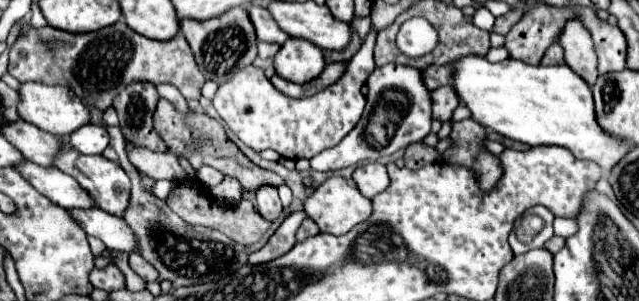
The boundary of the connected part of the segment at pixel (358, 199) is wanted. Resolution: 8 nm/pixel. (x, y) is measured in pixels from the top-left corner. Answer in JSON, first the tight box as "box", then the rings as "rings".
{"box":[305,177,371,235],"rings":[[[329,177],[325,183],[315,187],[315,191],[305,201],[305,213],[319,225],[321,233],[343,235],[351,231],[357,223],[369,219],[371,215],[371,201],[365,199],[355,183],[345,177]]]}

